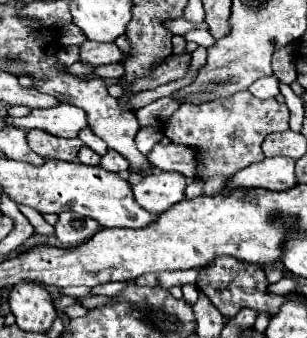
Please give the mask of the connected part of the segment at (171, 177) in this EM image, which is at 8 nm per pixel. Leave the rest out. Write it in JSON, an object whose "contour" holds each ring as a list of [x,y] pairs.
{"contour":[[[148,174],[132,184],[134,200],[150,214],[162,214],[184,198],[186,178],[180,174]]]}

